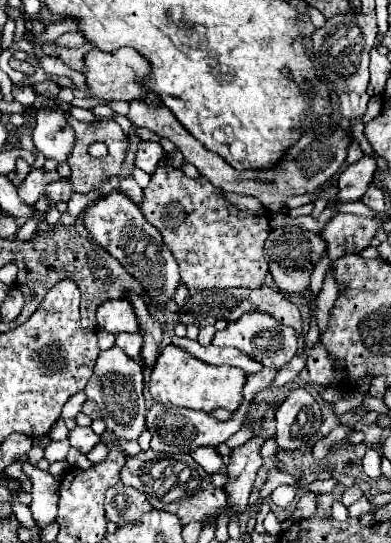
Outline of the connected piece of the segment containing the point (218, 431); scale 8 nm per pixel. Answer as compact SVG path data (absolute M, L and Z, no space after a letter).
M261 369L259 373L253 373L247 377L247 383L243 388L243 403L237 411L233 412L231 421L217 421L213 415L205 415L201 411L177 407L171 403L153 403L151 409L147 411L147 429L151 433L151 449L153 451L163 451L163 453L191 453L197 447L217 447L219 443L225 443L231 435L235 435L244 425L248 416L249 408L257 391L263 387L269 387L269 383L275 379L273 369Z

